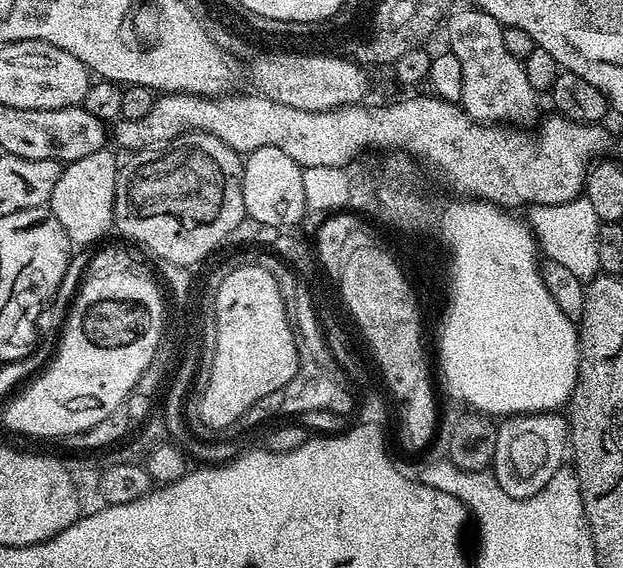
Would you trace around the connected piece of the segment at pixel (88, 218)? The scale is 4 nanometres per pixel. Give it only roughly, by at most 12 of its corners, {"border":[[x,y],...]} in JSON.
{"border":[[117,163],[64,167],[49,207],[72,245],[112,231]]}

